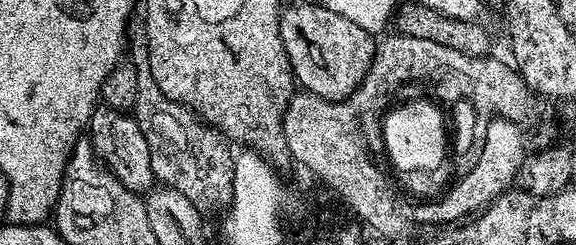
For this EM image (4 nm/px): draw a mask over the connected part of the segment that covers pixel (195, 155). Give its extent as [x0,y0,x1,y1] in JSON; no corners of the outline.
[128,23,236,214]

